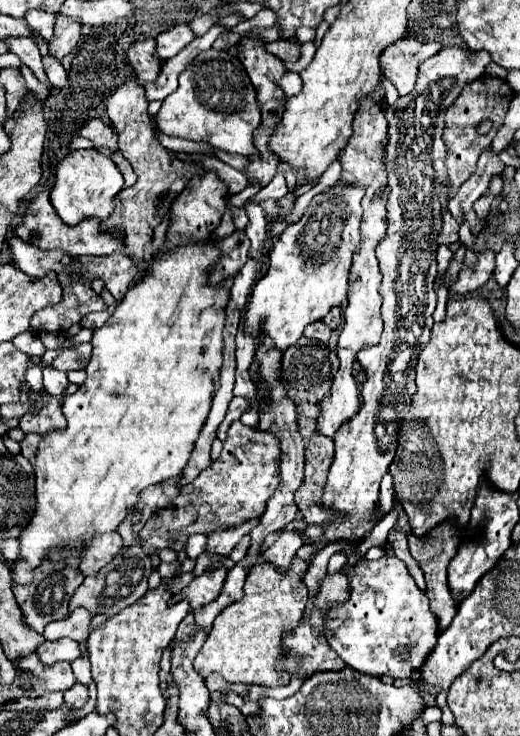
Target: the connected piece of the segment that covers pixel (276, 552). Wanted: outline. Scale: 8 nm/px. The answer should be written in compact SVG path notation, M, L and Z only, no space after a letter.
M282 531L280 537L264 551L264 561L274 563L278 569L288 569L290 561L294 559L296 551L304 545L302 535L294 533L294 531Z

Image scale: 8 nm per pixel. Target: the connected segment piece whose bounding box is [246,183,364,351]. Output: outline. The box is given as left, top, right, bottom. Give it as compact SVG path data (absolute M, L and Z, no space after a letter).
M336 183L312 199L304 217L296 225L290 225L280 239L274 241L270 269L256 283L248 303L246 333L258 337L260 319L264 317L266 323L262 333L272 337L276 345L286 351L302 337L302 331L308 323L322 321L330 307L346 301L352 257L360 245L362 197L364 189Z

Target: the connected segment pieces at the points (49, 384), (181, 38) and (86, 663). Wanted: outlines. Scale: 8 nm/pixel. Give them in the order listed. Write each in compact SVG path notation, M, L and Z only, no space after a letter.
M44 365L42 373L44 373L44 389L46 389L50 395L62 399L62 393L64 393L64 389L68 387L68 377L66 377L66 373L54 369L52 365Z
M176 25L156 37L156 53L160 59L170 59L176 53L180 53L190 41L194 39L194 33L188 25Z
M89 654L85 657L78 657L71 663L71 667L76 677L76 682L87 687L92 680Z

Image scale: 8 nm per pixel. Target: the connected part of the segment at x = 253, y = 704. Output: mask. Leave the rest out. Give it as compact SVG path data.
M230 693L230 695L228 695L228 703L236 705L244 717L250 717L250 715L258 713L258 701L242 701L240 697L236 697L236 695Z

